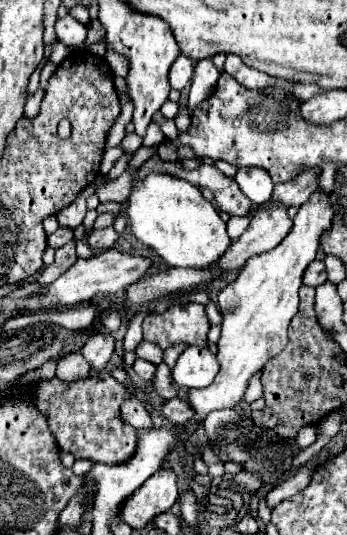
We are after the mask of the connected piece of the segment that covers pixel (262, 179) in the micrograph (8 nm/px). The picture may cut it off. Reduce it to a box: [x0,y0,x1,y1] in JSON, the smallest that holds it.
[234,168,274,204]

